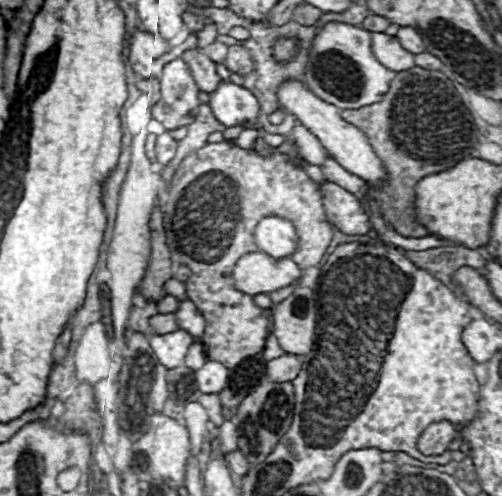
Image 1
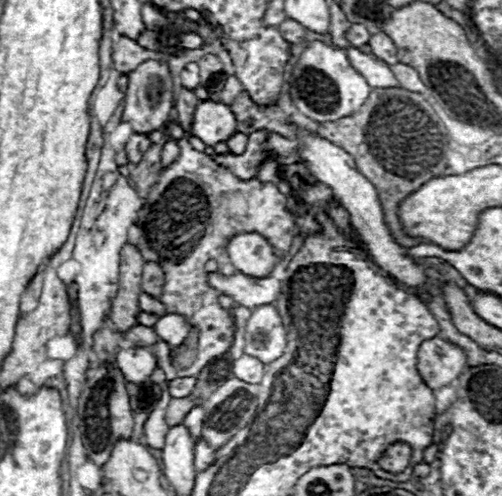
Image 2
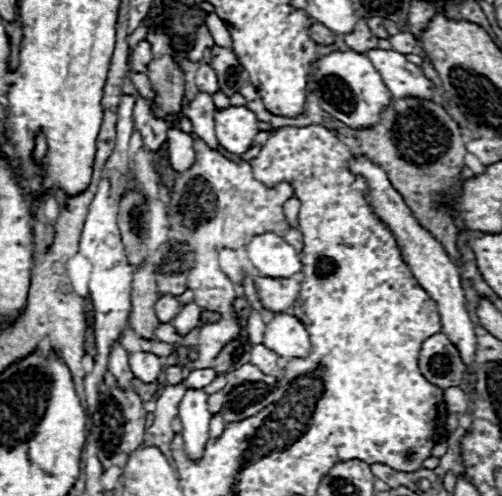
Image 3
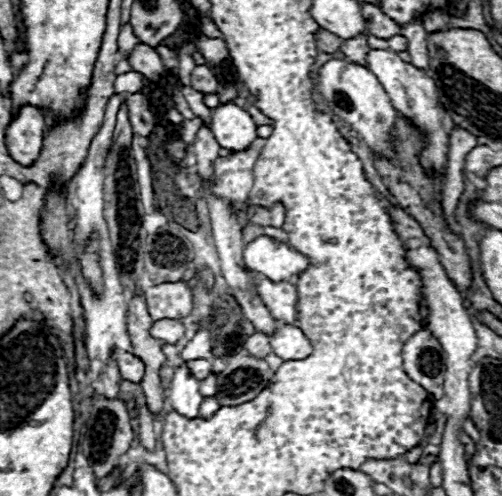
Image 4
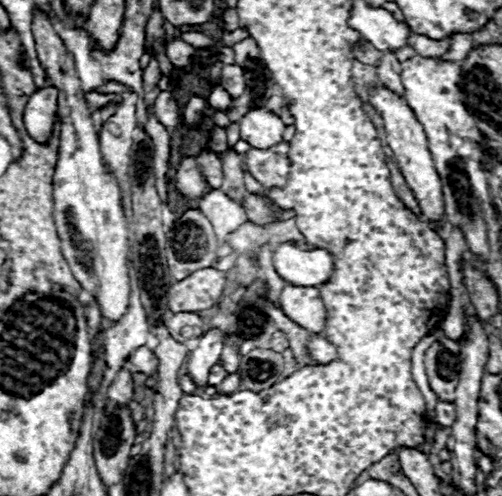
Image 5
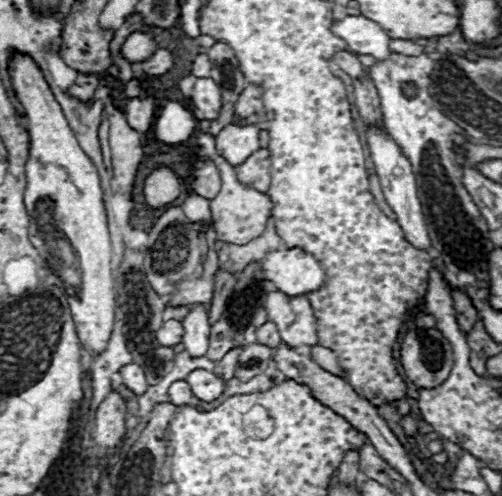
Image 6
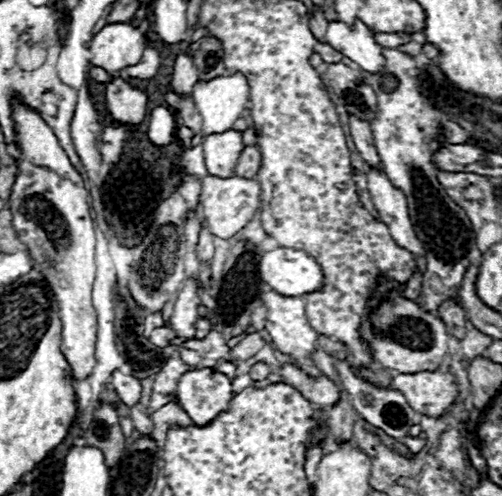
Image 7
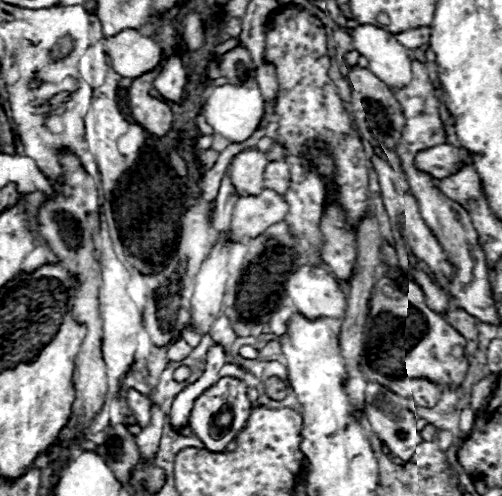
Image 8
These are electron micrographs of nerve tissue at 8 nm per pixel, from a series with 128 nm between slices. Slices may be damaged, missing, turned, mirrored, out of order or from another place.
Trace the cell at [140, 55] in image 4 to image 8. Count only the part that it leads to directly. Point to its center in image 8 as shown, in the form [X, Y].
[171, 82]

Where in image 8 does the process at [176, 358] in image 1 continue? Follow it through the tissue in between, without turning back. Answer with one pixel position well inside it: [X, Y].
[141, 404]

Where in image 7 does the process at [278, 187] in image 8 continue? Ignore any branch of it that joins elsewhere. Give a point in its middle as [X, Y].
[247, 167]

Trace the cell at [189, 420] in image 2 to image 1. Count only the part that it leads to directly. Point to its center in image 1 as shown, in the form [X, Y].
[228, 433]

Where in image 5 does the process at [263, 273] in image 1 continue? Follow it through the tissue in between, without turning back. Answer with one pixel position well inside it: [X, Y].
[303, 304]

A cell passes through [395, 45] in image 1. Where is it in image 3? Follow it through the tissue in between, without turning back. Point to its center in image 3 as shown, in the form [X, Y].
[402, 79]

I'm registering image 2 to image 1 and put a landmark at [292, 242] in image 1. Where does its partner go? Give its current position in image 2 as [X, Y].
[260, 251]

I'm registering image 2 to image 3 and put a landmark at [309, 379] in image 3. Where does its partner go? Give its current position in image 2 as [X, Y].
[294, 386]

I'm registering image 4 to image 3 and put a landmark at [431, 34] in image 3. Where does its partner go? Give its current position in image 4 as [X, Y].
[425, 30]

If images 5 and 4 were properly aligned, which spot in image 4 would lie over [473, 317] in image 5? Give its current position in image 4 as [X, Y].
[456, 311]

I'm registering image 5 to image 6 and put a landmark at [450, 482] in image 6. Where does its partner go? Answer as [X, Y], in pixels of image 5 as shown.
[459, 487]

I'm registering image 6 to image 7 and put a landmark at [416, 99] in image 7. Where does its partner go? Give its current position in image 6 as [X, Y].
[435, 108]

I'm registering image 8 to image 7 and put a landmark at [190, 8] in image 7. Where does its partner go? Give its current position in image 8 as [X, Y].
[214, 19]

